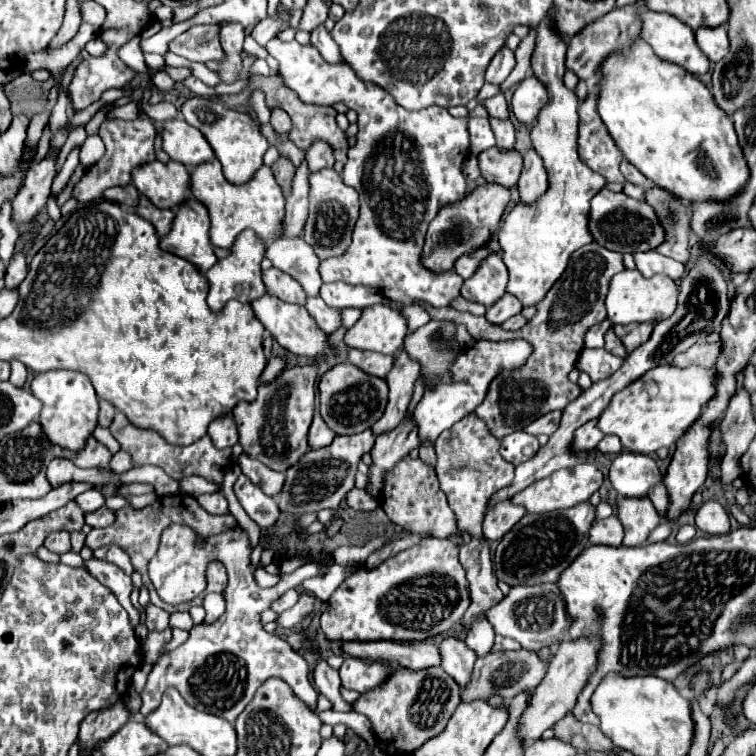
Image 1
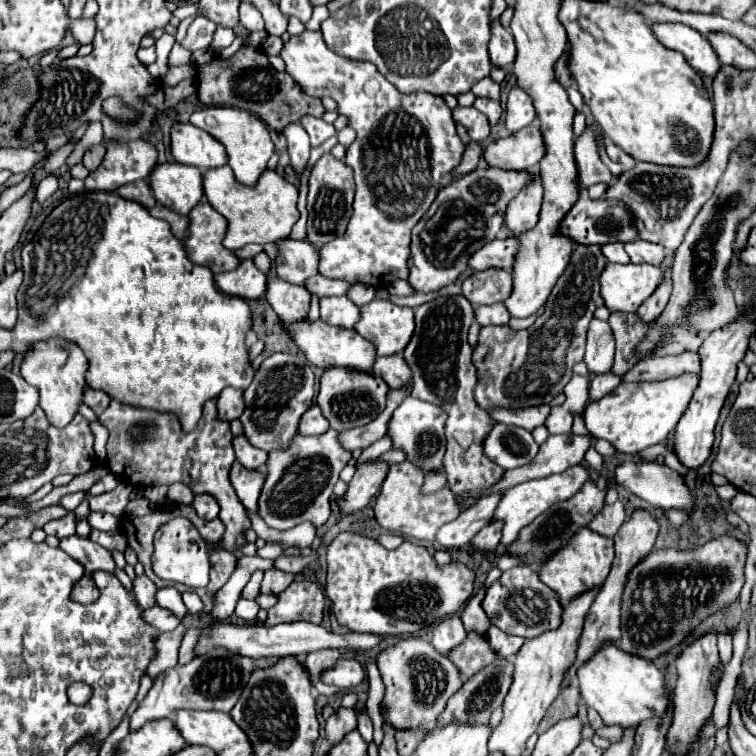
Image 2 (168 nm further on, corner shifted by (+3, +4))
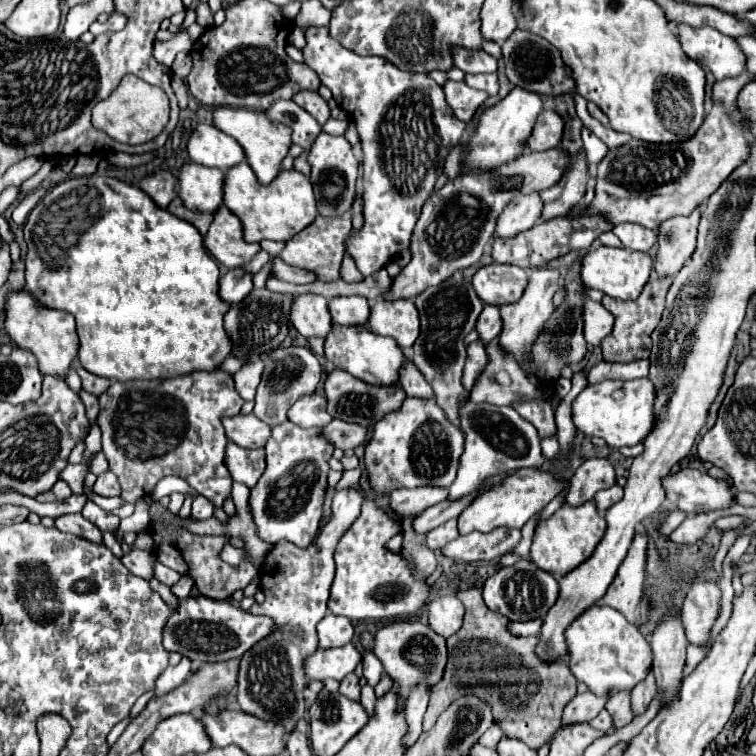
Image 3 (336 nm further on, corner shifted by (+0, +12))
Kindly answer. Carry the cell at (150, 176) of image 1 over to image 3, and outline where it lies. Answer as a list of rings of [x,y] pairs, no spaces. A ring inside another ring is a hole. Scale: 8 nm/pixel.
[[[186,162],[176,172],[176,192],[188,210],[214,212],[222,204],[224,172]]]

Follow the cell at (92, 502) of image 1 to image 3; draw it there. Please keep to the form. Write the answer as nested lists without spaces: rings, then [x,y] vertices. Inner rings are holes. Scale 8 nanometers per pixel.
[[[58,480],[50,492],[38,494],[36,498],[38,498],[40,502],[56,502],[56,500],[66,500],[66,498],[70,498],[70,496],[72,496],[70,486],[68,486],[64,480]]]

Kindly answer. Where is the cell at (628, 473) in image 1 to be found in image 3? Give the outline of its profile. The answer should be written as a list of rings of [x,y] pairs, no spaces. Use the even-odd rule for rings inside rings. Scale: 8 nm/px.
[[[682,468],[662,478],[666,498],[686,514],[700,514],[728,508],[734,502],[734,488],[724,480],[710,478],[694,468]]]

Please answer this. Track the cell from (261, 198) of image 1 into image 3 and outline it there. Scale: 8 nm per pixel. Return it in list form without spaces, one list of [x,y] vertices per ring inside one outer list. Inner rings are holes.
[[[240,162],[226,172],[224,204],[240,218],[246,242],[260,242],[264,238],[288,240],[316,218],[314,192],[308,176],[296,170],[282,170],[268,186],[262,186],[246,162]]]

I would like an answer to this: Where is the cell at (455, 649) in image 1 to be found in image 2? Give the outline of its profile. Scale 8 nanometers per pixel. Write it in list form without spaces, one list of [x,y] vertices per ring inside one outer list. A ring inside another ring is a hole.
[[[455,614],[455,616],[449,616],[445,620],[441,620],[435,628],[433,628],[433,640],[431,644],[441,652],[441,654],[447,654],[451,648],[459,646],[463,640],[465,640],[467,632],[463,628],[463,622],[461,618]]]

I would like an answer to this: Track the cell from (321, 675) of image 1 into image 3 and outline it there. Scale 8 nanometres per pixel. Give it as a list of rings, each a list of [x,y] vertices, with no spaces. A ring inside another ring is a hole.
[[[326,614],[318,624],[318,640],[320,640],[320,648],[324,650],[344,646],[352,640],[352,636],[354,636],[354,628],[350,620],[346,620],[344,616]]]

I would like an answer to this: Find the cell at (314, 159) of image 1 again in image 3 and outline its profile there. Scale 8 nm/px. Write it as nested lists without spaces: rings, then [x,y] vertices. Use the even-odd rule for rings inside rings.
[[[298,92],[298,96],[294,96],[294,102],[308,114],[312,114],[320,126],[324,126],[326,120],[330,118],[330,108],[326,100],[316,92]]]

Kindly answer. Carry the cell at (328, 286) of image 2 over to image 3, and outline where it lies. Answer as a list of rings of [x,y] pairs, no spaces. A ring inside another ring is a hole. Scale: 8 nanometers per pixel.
[[[280,258],[274,260],[274,270],[272,274],[284,282],[292,282],[292,284],[312,284],[318,280],[318,276],[314,272],[308,272],[304,268],[294,268],[284,264]]]

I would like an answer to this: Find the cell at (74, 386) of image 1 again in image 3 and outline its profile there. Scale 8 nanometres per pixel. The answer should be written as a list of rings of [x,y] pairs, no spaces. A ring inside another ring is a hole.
[[[26,290],[10,292],[6,298],[6,332],[10,332],[10,338],[18,344],[18,348],[30,350],[36,356],[38,368],[44,376],[56,376],[64,380],[70,372],[70,366],[78,358],[80,340],[76,334],[74,316],[60,310],[38,310],[36,300]]]

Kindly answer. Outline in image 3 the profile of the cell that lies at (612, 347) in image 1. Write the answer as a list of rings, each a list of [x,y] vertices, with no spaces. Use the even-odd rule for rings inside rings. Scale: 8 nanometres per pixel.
[[[652,276],[650,284],[646,284],[646,288],[642,290],[642,296],[638,296],[638,300],[614,300],[604,296],[602,306],[616,318],[614,324],[614,332],[610,336],[606,336],[606,340],[602,340],[602,352],[604,352],[604,360],[606,362],[632,362],[632,360],[640,360],[640,358],[648,358],[650,356],[650,348],[652,348],[652,338],[650,334],[654,332],[654,328],[660,322],[660,316],[664,312],[664,304],[666,304],[666,292],[670,288],[670,280],[662,280]]]

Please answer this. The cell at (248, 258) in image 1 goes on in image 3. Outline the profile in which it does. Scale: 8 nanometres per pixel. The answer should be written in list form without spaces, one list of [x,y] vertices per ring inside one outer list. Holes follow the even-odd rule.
[[[242,266],[228,270],[220,278],[220,296],[226,302],[238,302],[238,300],[246,298],[252,292],[252,288],[254,288],[252,274],[246,272]]]

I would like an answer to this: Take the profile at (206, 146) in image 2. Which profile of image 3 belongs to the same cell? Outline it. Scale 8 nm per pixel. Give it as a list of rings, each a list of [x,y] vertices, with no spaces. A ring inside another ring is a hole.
[[[198,124],[188,136],[186,148],[192,162],[220,168],[222,172],[244,162],[244,152],[240,144],[212,124]]]

